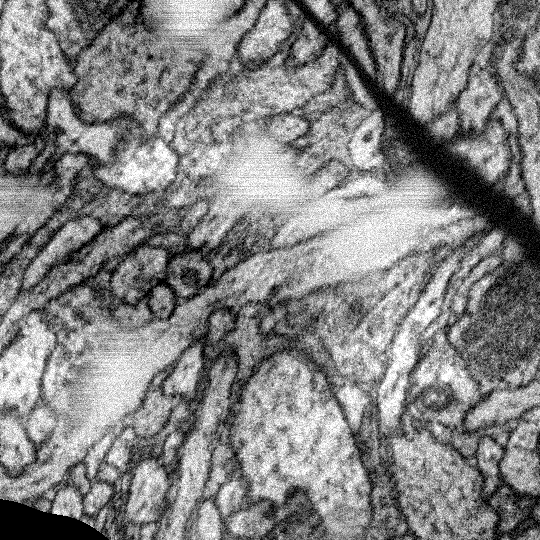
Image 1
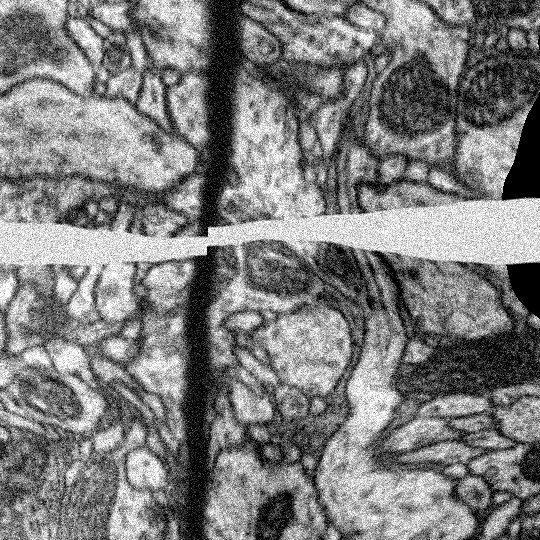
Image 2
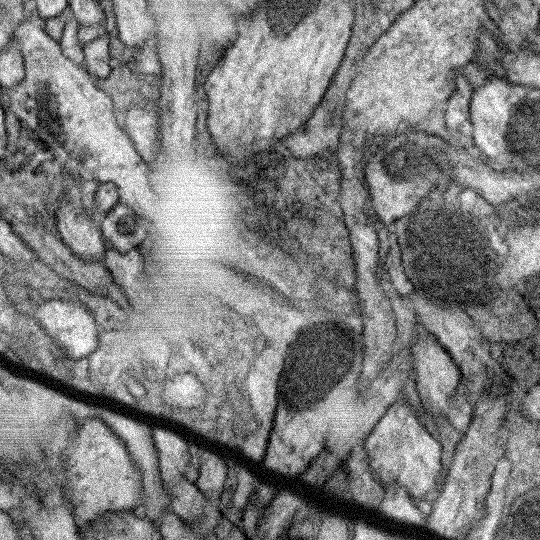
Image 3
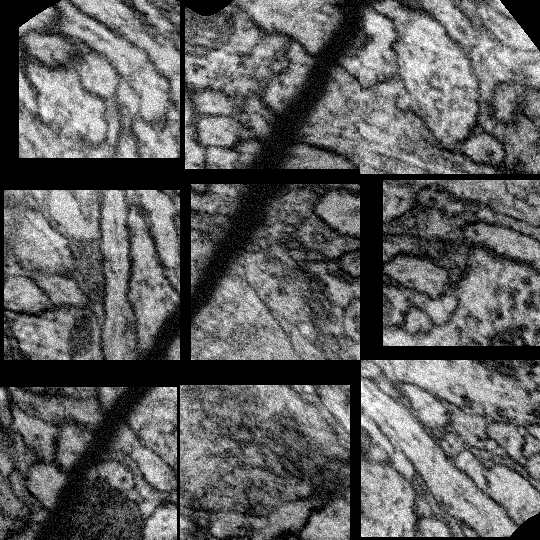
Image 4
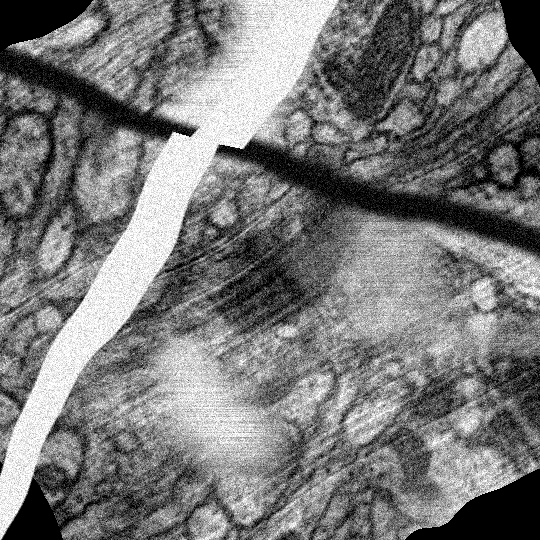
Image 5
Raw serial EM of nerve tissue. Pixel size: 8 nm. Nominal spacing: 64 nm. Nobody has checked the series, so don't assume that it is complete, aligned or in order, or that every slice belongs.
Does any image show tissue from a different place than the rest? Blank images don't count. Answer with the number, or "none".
2

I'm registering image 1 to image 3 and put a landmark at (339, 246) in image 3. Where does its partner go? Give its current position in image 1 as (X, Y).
(403, 292)

